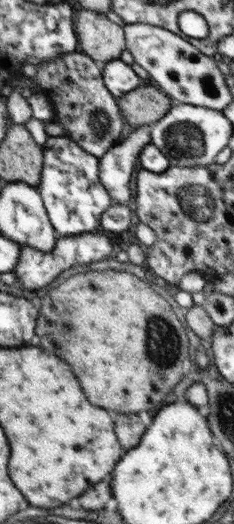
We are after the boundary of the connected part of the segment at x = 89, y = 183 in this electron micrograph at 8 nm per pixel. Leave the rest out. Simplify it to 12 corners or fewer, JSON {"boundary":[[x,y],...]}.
{"boundary":[[48,137],[37,188],[58,237],[96,233],[114,204],[99,159]]}

